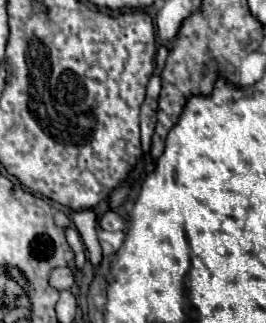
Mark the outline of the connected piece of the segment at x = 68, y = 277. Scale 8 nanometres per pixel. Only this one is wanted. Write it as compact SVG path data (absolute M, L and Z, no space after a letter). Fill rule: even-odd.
M60 266L60 268L54 268L50 272L50 278L48 278L50 286L56 288L56 290L68 290L72 284L74 284L74 274L70 272L68 266Z

